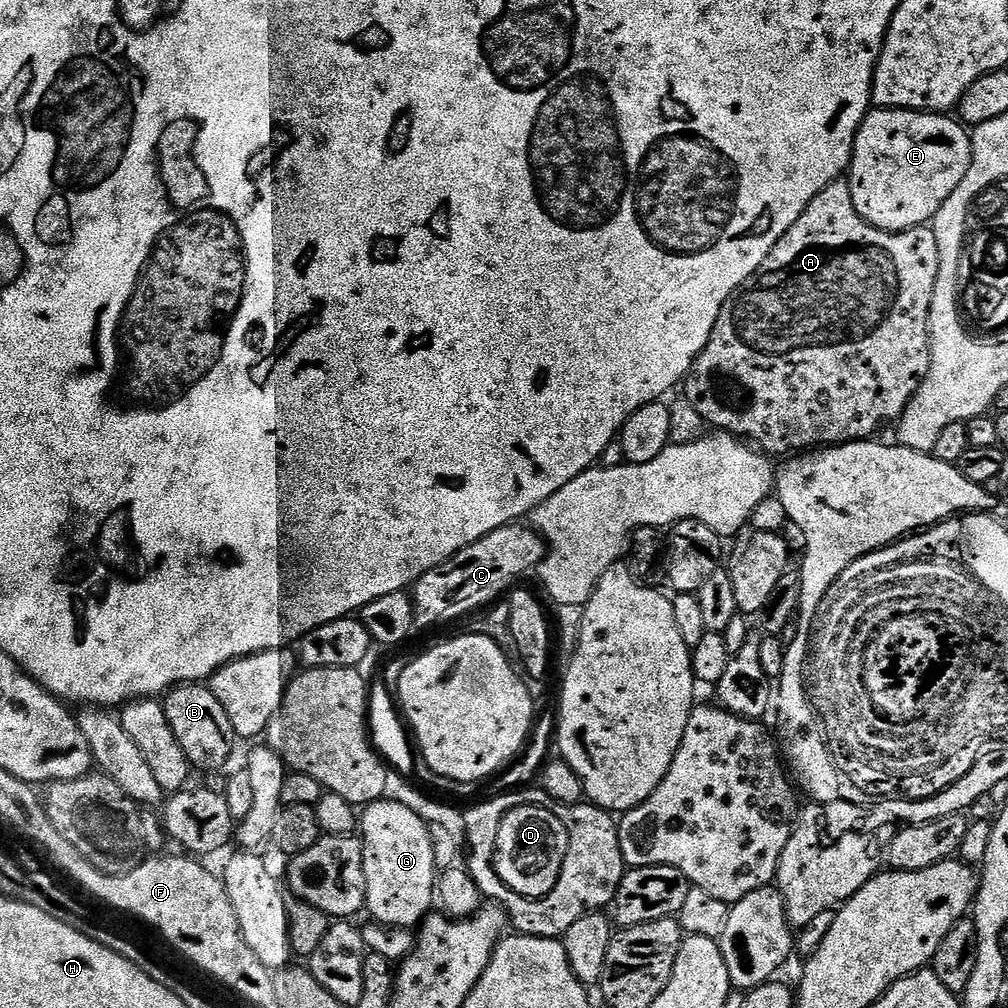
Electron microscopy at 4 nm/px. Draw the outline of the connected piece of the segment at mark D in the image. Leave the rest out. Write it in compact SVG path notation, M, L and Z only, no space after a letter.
M520 805L518 807L514 807L503 817L499 824L497 825L498 834L496 836L496 848L494 844L494 853L492 856L492 865L495 872L495 875L508 886L508 890L513 893L517 894L522 897L526 897L530 900L539 900L544 899L545 896L548 896L550 893L553 892L554 886L557 885L561 876L563 876L563 868L565 864L566 854L569 852L569 846L571 844L571 829L570 826L565 823L563 817L558 813L552 812L548 808L544 808L543 805Z

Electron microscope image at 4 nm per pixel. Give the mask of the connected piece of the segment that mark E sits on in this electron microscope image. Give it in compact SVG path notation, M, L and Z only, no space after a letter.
M909 108L869 111L856 136L856 153L850 165L850 183L856 208L875 228L905 232L935 220L940 207L958 190L972 169L974 149L969 129L959 119L939 112L912 112Z

